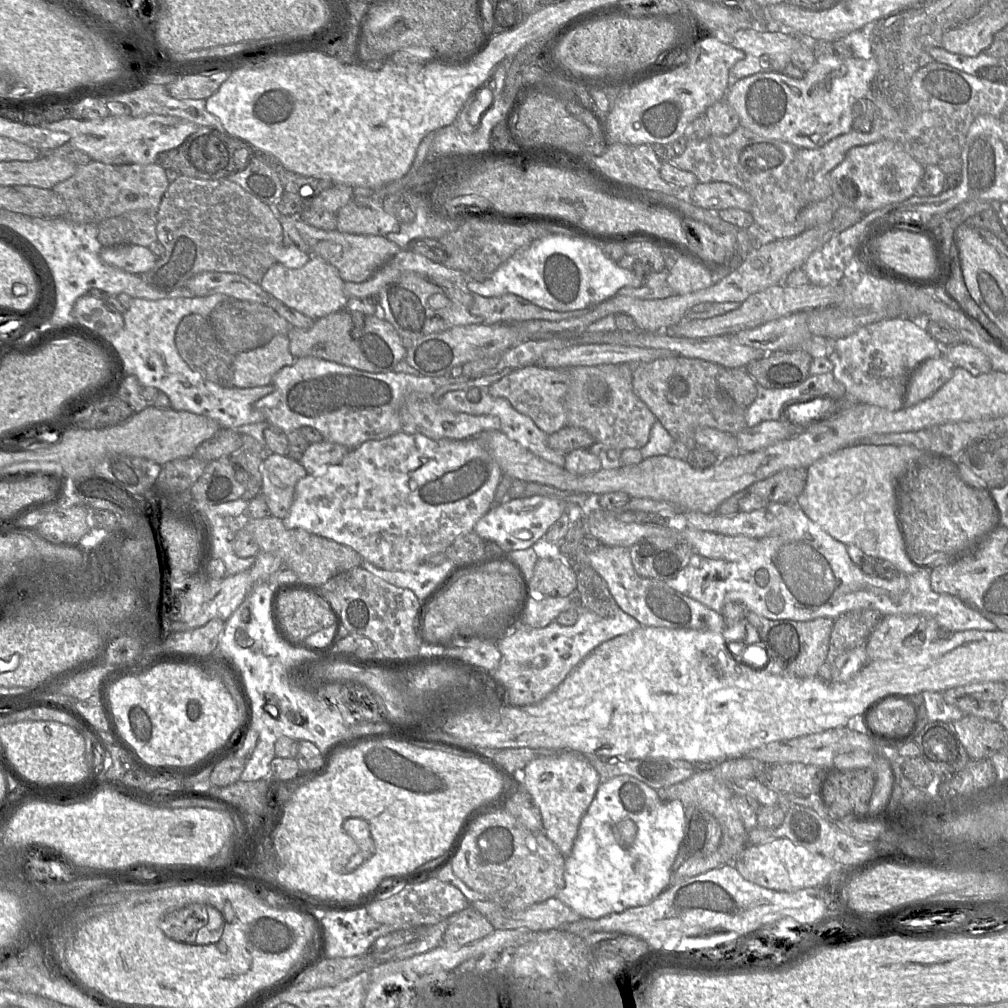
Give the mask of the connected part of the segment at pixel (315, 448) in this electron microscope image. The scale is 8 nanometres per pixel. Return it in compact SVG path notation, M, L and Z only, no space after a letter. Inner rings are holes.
M323 439L321 442L308 445L300 463L308 475L318 474L331 465L339 464L349 451L350 449L344 445Z

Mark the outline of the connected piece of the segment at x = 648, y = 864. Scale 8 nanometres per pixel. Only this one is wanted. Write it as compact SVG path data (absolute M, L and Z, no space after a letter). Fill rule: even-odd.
M628 775L602 782L580 821L572 851L565 858L564 887L556 898L589 919L647 905L672 884L672 866L684 835L685 808L681 801L665 801L657 790Z

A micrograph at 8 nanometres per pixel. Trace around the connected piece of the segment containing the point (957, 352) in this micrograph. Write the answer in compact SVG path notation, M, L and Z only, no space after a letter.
M967 342L943 347L943 356L954 367L964 368L973 375L981 375L992 371L988 357L980 349Z

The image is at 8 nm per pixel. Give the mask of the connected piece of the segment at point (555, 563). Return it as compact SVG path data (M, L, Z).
M541 557L537 560L533 576L529 580L531 595L567 597L576 591L574 571L557 557Z

